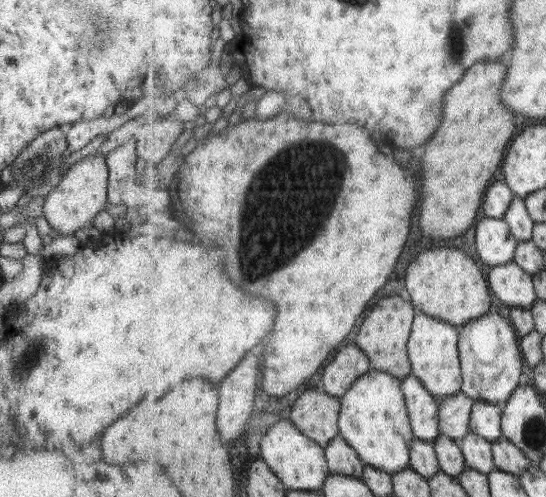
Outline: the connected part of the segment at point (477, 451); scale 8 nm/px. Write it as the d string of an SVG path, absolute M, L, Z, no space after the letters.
M472 432L461 439L461 446L471 467L489 474L499 469L495 460L493 440Z

